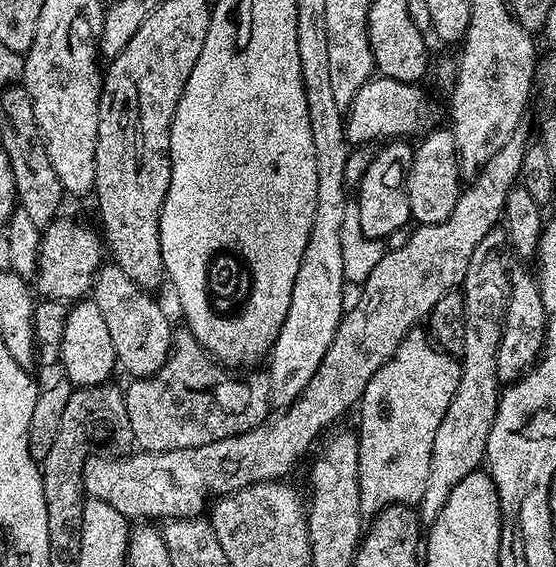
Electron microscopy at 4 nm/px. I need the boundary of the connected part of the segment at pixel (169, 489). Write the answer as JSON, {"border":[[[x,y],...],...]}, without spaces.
{"border":[[[522,130],[511,134],[509,141],[483,166],[483,170],[472,182],[474,185],[470,191],[464,190],[460,194],[457,205],[448,219],[440,223],[416,226],[414,228],[416,231],[408,234],[404,245],[384,250],[381,261],[362,282],[363,292],[360,293],[359,300],[352,307],[350,304],[349,310],[339,323],[337,333],[333,337],[333,345],[329,345],[317,373],[313,373],[313,381],[305,385],[305,389],[291,402],[290,407],[272,414],[267,422],[253,428],[252,431],[225,437],[209,445],[178,447],[172,451],[139,449],[134,453],[120,454],[118,457],[111,453],[90,455],[83,466],[84,492],[90,498],[113,505],[113,509],[126,515],[128,520],[170,521],[202,516],[208,510],[212,497],[226,497],[254,483],[286,480],[287,474],[298,465],[299,458],[310,449],[315,438],[327,425],[339,418],[349,407],[354,408],[358,404],[373,373],[377,373],[381,365],[391,360],[397,345],[401,345],[405,336],[428,318],[437,301],[450,291],[462,288],[465,269],[469,269],[473,249],[477,249],[477,245],[481,245],[481,237],[485,237],[485,233],[492,231],[502,220],[507,194],[519,183],[521,161],[529,146],[529,140],[523,134]]]}

